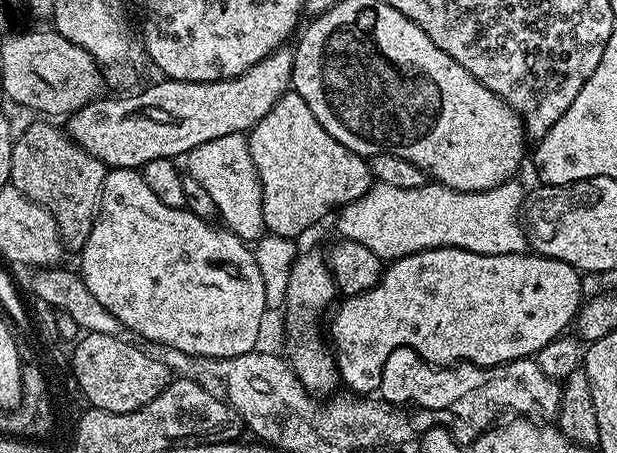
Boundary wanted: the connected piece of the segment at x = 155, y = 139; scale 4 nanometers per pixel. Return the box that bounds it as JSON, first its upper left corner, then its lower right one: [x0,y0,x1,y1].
[66,47,293,170]

